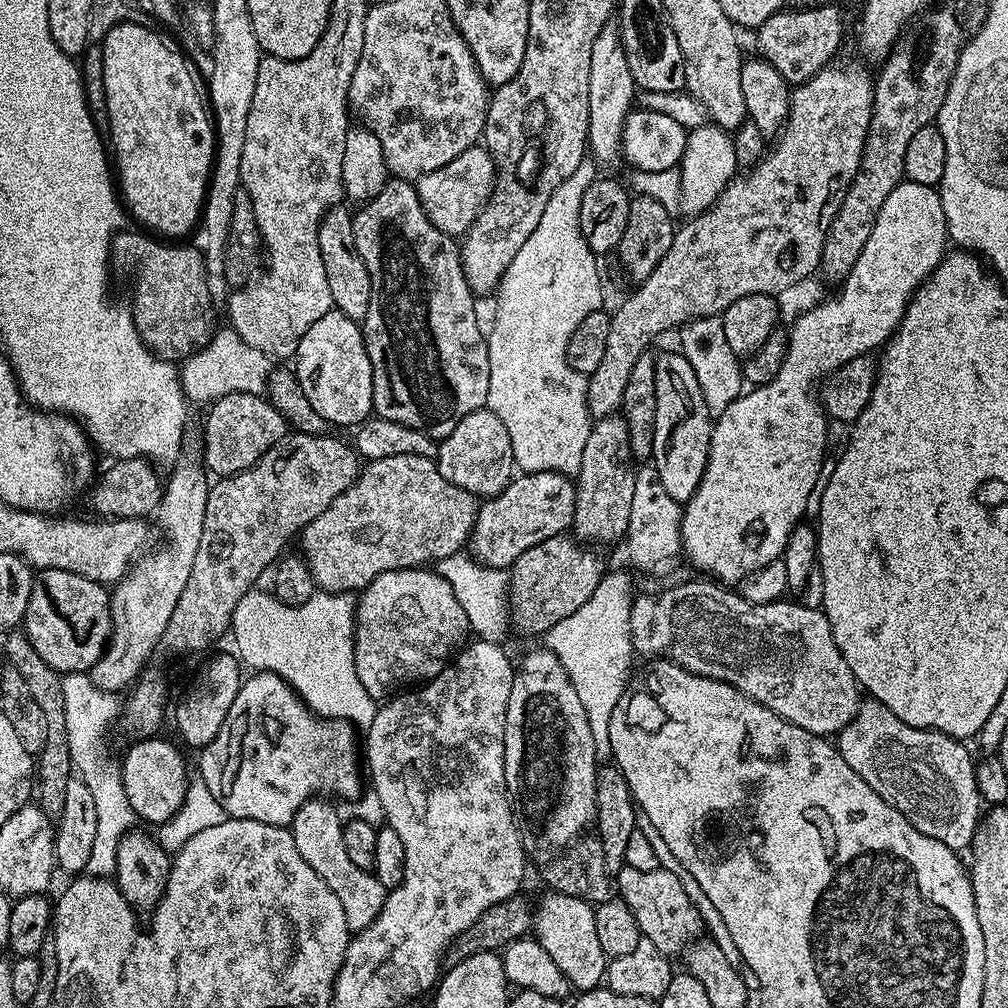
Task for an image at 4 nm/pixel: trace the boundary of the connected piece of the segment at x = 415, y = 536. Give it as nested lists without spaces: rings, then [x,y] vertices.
[[[394,454],[394,458],[367,461],[360,475],[304,528],[298,537],[299,551],[316,577],[317,589],[325,592],[355,593],[364,589],[378,574],[398,568],[427,565],[455,556],[467,545],[481,501],[462,486],[446,482],[430,456]]]

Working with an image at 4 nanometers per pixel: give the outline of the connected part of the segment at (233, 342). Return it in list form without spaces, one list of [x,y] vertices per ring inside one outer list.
[[[223,326],[211,333],[207,344],[195,354],[187,356],[179,365],[180,385],[184,396],[193,405],[215,402],[226,394],[249,392],[261,395],[267,389],[268,378],[274,371],[273,361],[262,350],[254,350],[231,326]]]

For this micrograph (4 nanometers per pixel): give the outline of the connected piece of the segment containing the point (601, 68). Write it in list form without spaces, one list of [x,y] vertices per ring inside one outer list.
[[[609,22],[590,46],[588,152],[597,165],[612,164],[616,159],[621,159],[620,135],[629,112],[633,111],[637,91],[630,74],[630,62],[626,62],[626,50],[620,41],[620,29]]]

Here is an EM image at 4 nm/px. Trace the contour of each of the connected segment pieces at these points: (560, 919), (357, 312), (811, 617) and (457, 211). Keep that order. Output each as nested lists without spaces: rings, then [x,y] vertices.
[[[549,891],[547,895],[534,908],[534,939],[554,958],[573,989],[588,992],[601,987],[606,976],[606,957],[598,944],[595,907],[570,894]]]
[[[343,203],[333,204],[320,219],[318,226],[318,250],[322,254],[322,266],[326,266],[326,283],[330,286],[333,309],[346,318],[363,321],[366,310],[370,310],[372,283],[366,270],[366,262],[354,246],[353,213],[344,209]]]
[[[708,578],[700,579],[704,580],[688,580],[685,584],[676,584],[673,588],[666,589],[665,592],[656,592],[653,596],[637,595],[633,599],[632,609],[630,610],[630,634],[632,635],[633,649],[639,655],[641,652],[642,655],[648,656],[644,658],[670,660],[673,664],[682,666],[686,671],[692,672],[696,676],[705,676],[711,680],[726,682],[730,686],[734,686],[742,694],[749,696],[754,702],[774,710],[774,714],[778,714],[786,722],[790,722],[815,736],[835,737],[856,717],[862,703],[862,689],[857,684],[850,666],[846,666],[846,658],[842,658],[842,654],[834,642],[830,622],[824,617],[824,613],[820,608],[808,608],[803,602],[791,604],[788,598],[778,599],[772,604],[755,605],[754,602],[747,601],[746,598],[741,596],[739,591],[729,590],[727,587],[721,586]]]
[[[483,146],[468,148],[454,162],[446,162],[446,166],[438,166],[438,170],[430,170],[430,174],[422,174],[414,182],[416,193],[422,202],[422,210],[426,210],[426,218],[438,226],[447,236],[453,238],[463,237],[476,215],[483,208],[492,189],[496,187],[496,164],[492,155]]]

